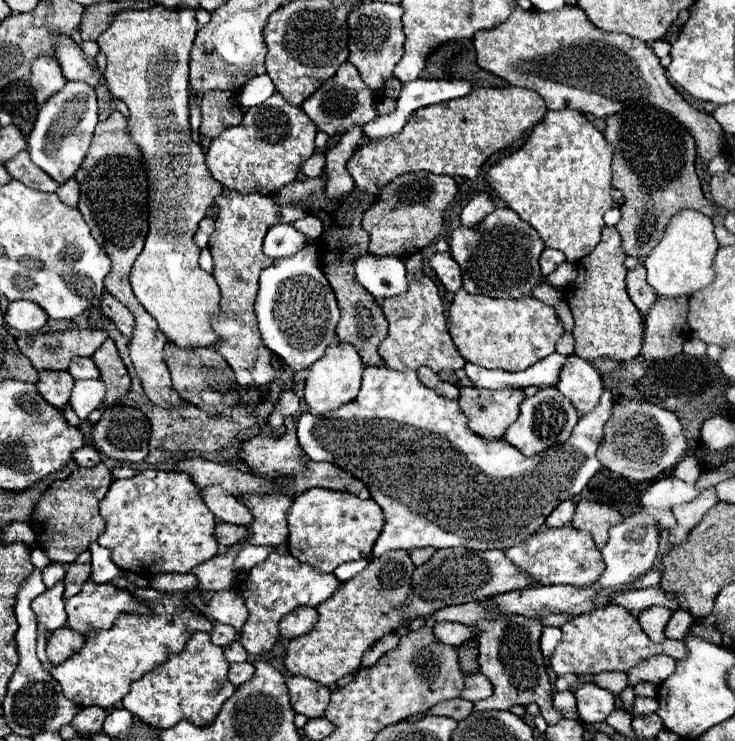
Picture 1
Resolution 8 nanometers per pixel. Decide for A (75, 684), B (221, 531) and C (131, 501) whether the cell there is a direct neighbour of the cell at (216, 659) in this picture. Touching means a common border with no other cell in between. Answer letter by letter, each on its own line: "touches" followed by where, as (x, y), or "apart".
A: touches (165, 659)
B: apart
C: apart

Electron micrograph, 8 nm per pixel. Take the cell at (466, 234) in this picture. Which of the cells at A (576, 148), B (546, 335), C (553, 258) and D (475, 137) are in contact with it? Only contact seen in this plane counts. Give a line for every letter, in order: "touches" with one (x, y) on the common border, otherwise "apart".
A: touches (528, 223)
B: touches (494, 297)
C: touches (539, 265)
D: apart

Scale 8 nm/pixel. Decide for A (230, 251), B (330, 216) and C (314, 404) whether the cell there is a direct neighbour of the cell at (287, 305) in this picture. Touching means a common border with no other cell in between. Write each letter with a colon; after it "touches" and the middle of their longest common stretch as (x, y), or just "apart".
A: touches (254, 310)
B: touches (332, 291)
C: touches (323, 353)

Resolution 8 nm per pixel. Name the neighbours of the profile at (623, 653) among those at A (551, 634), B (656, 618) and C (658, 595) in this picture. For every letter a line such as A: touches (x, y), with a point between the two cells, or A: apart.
A: touches (561, 636)
B: touches (647, 635)
C: touches (621, 606)

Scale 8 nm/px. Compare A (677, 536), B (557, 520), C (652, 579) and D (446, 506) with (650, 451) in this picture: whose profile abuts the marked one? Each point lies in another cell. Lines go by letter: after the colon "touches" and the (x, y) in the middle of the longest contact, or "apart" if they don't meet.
A: apart
B: apart
C: apart
D: touches (596, 451)

